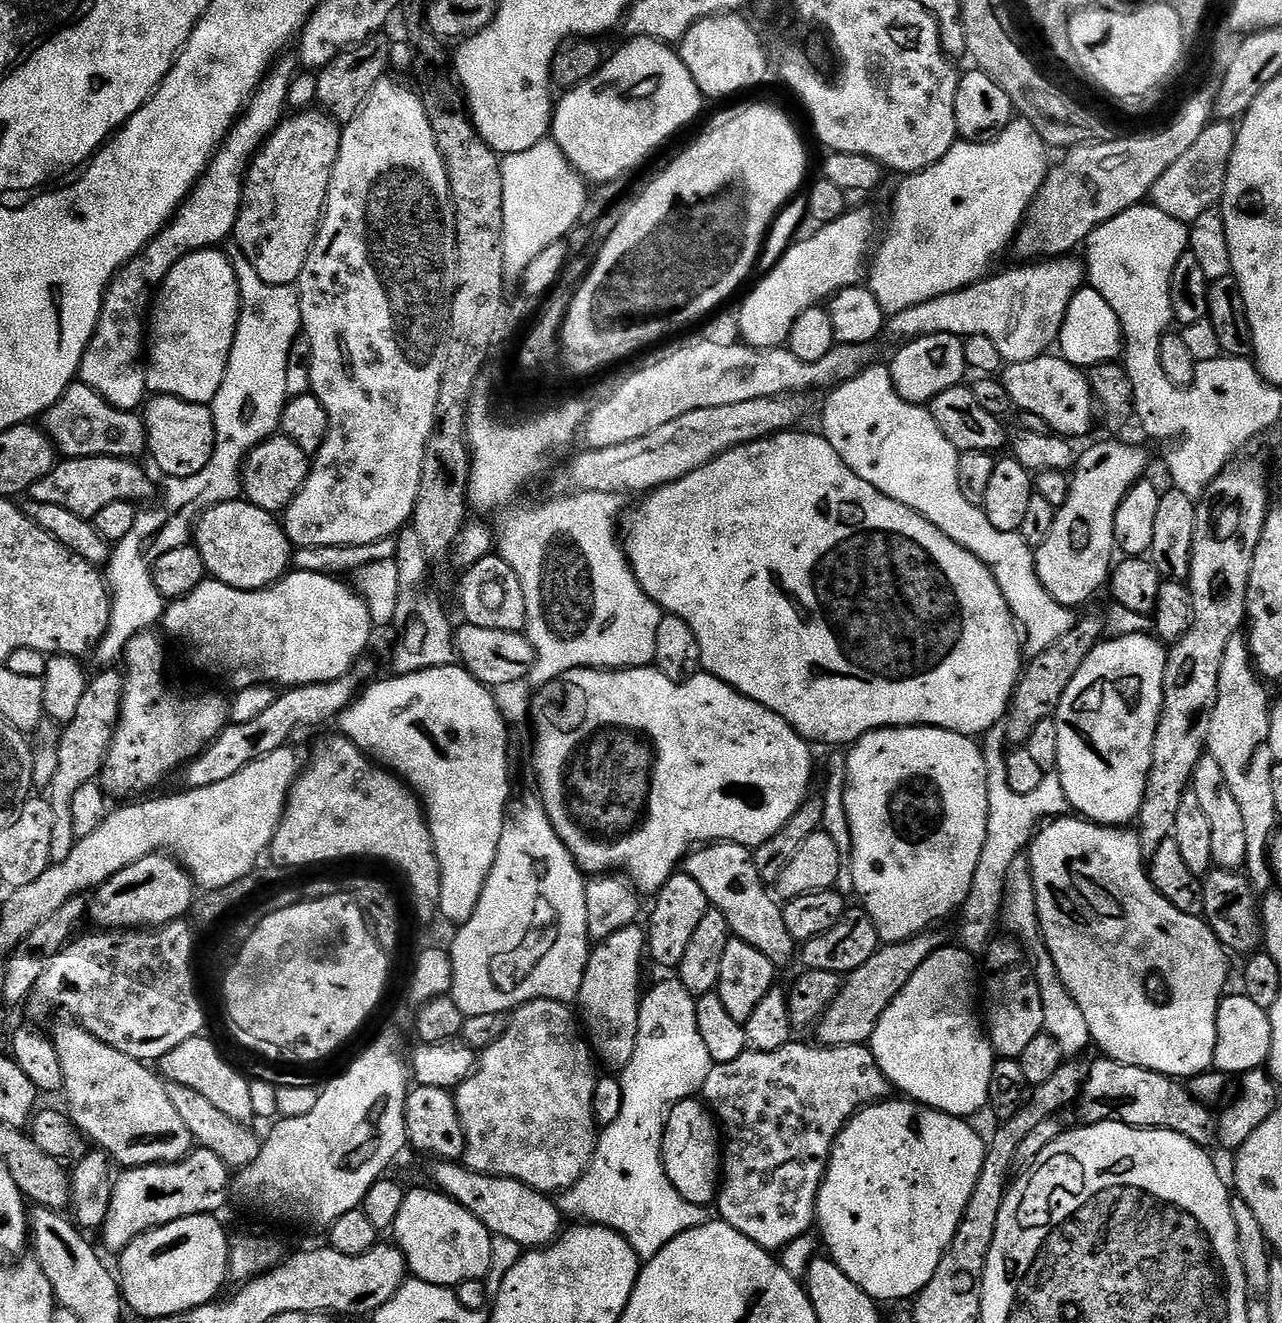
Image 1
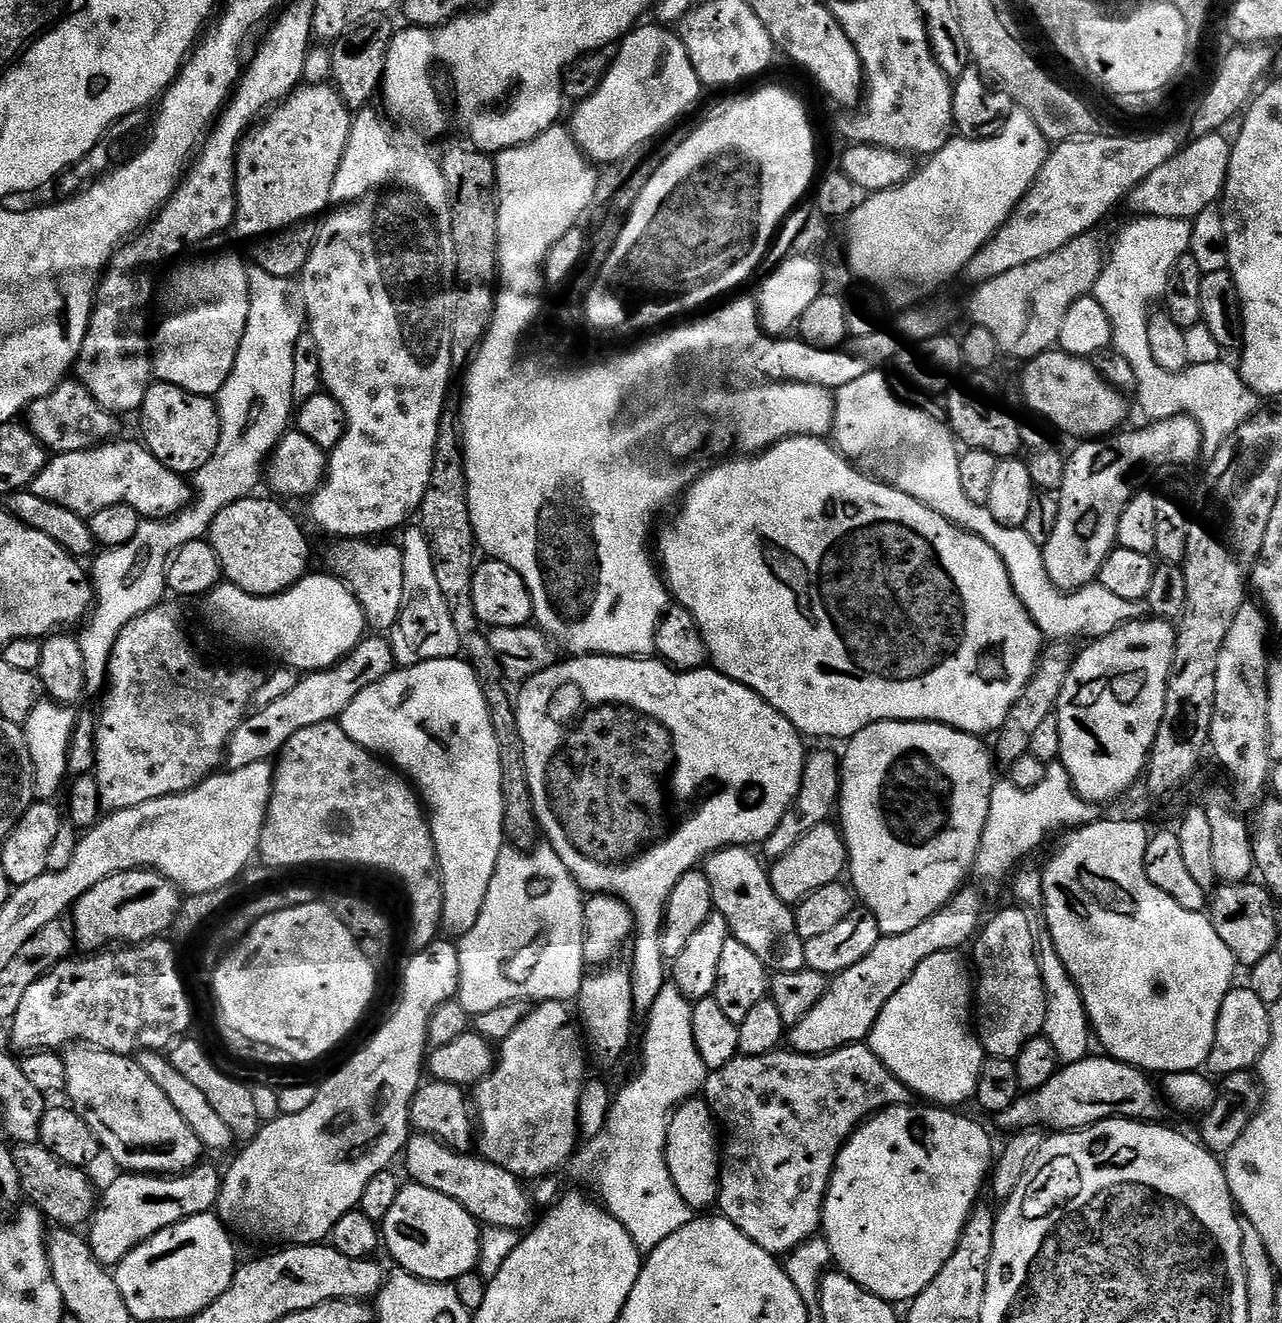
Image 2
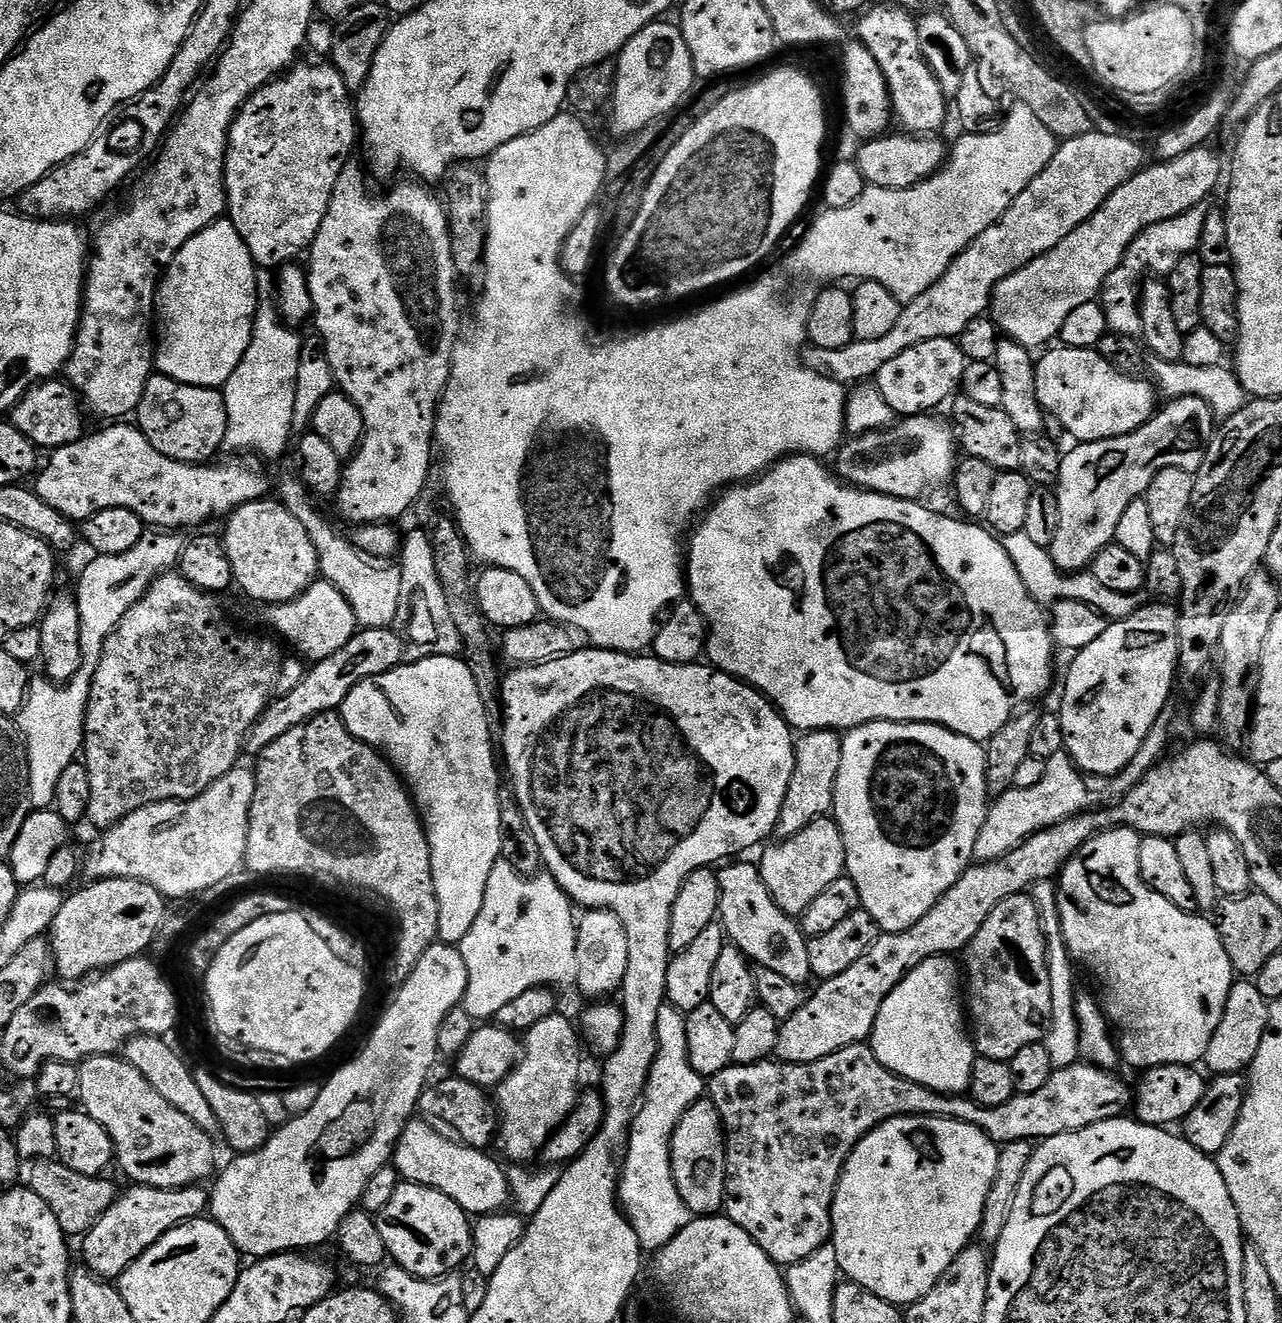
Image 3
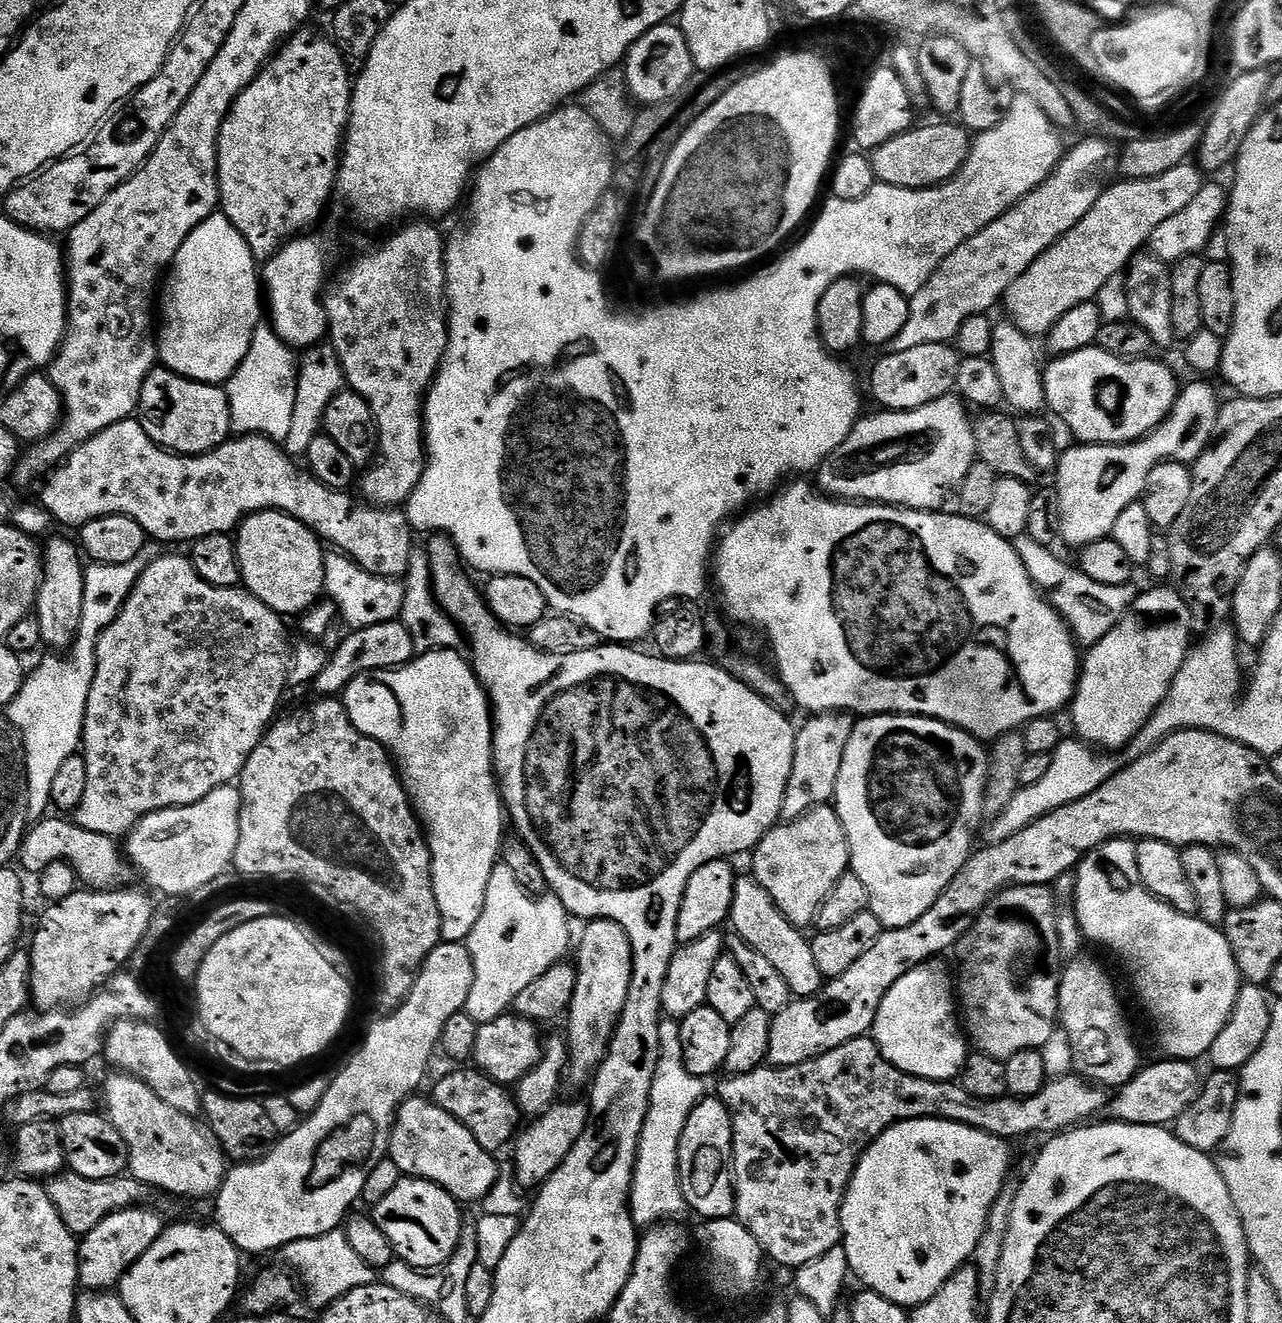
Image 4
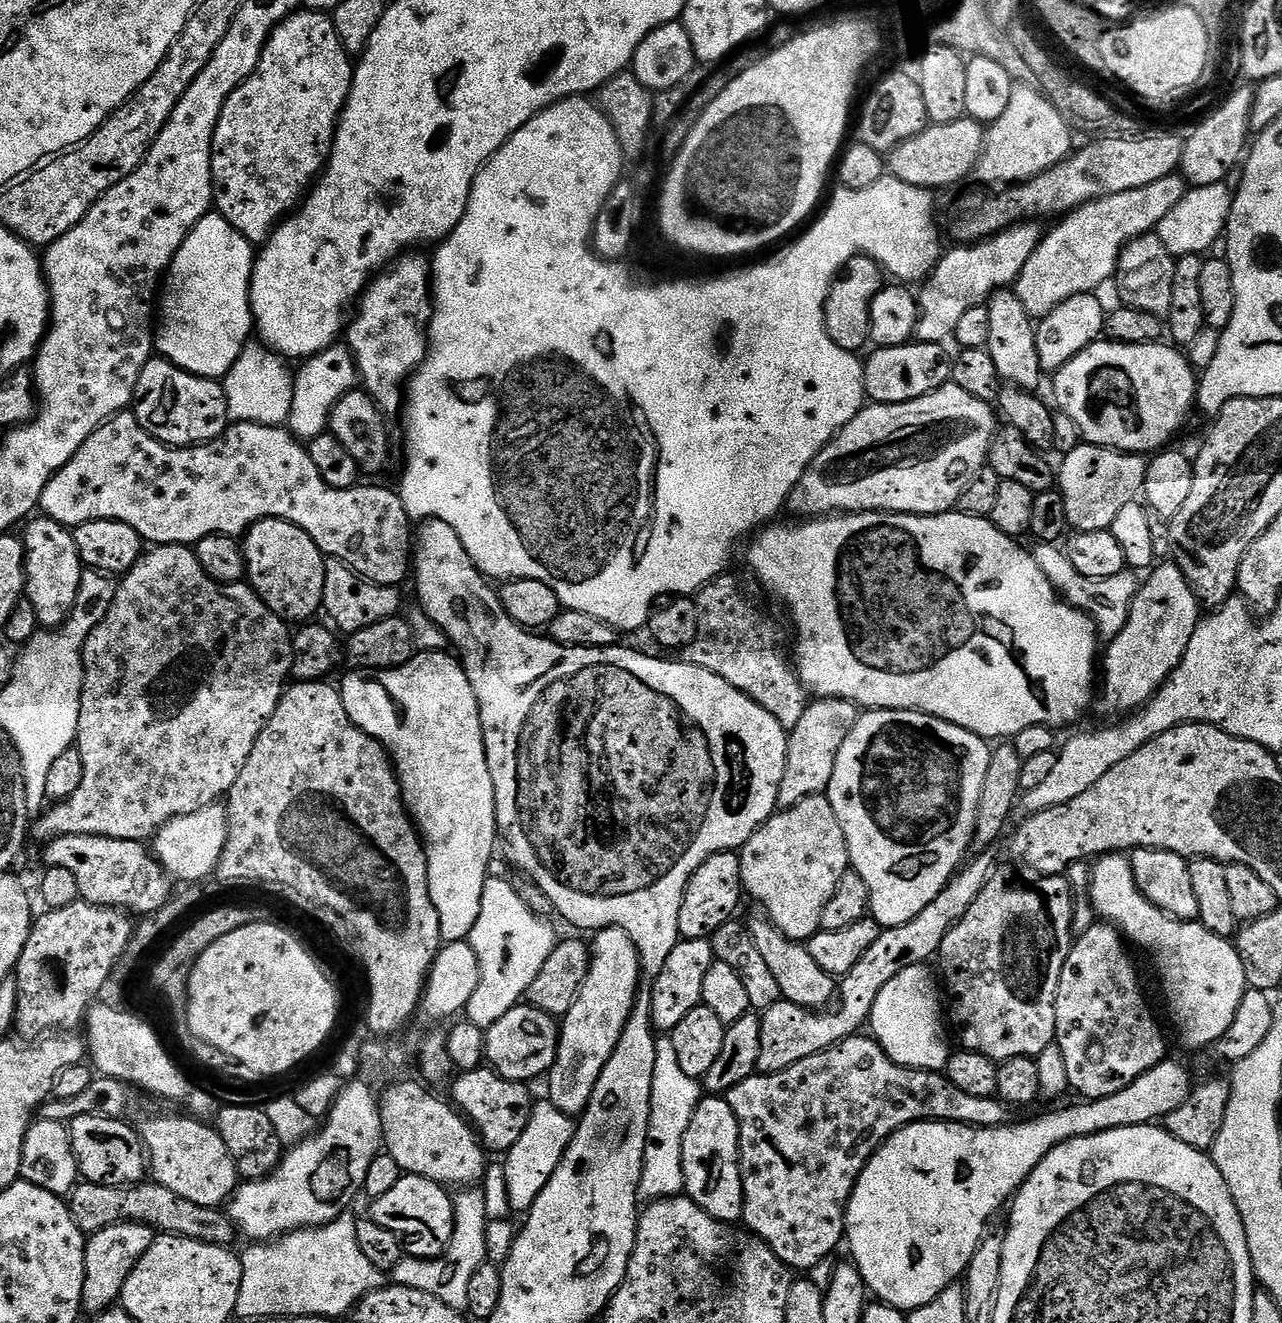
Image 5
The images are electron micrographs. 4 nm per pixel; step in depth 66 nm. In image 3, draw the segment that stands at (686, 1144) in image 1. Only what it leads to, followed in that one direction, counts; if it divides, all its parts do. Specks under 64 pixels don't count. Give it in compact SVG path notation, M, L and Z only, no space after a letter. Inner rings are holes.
M701 1098L682 1114L672 1135L672 1173L682 1202L697 1217L717 1215L724 1207L724 1191L728 1177L728 1146L724 1124L712 1101Z

